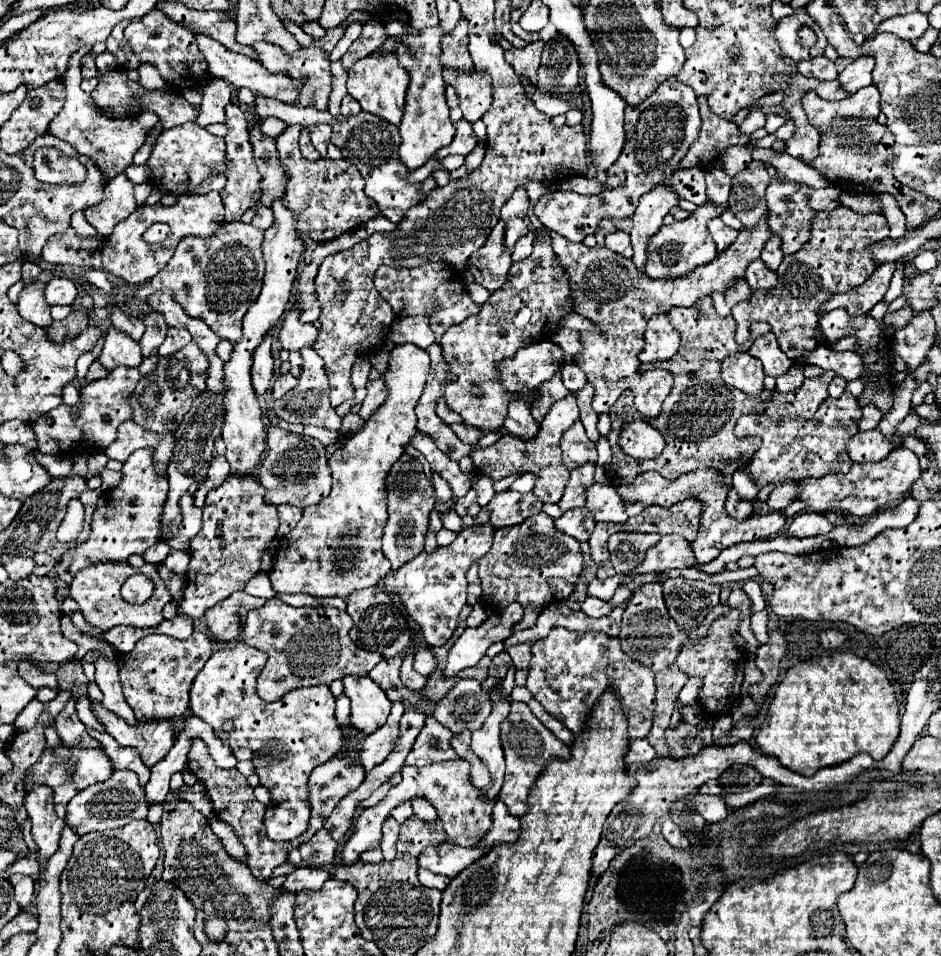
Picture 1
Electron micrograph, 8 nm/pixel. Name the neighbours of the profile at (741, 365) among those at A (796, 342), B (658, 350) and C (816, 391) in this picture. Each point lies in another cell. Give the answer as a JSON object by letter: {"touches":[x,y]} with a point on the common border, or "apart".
{"A":"apart","B":"apart","C":{"touches":[731,384]}}

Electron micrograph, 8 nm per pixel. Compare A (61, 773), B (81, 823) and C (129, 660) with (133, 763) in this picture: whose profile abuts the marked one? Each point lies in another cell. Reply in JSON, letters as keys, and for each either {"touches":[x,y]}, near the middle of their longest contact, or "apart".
{"A":{"touches":[108,757]},"B":{"touches":[133,771]},"C":"apart"}

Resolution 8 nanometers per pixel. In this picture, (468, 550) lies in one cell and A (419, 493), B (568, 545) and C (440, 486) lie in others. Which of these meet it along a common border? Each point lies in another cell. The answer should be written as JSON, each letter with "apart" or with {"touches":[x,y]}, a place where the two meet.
{"A":{"touches":[407,560]},"B":{"touches":[490,546]},"C":"apart"}

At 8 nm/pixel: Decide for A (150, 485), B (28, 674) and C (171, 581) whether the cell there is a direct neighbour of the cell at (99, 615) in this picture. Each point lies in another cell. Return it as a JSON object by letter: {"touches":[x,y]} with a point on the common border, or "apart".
{"A":{"touches":[95,564]},"B":"apart","C":{"touches":[164,584]}}

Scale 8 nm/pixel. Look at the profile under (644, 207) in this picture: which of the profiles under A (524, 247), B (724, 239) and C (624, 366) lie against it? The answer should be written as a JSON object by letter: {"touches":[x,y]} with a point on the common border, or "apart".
{"A":"apart","B":"apart","C":{"touches":[636,267]}}

